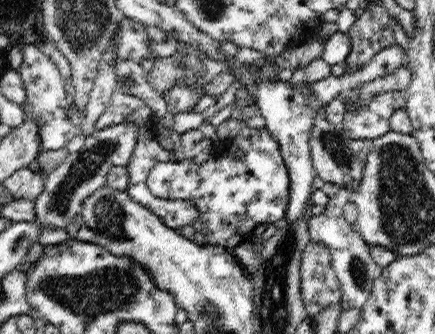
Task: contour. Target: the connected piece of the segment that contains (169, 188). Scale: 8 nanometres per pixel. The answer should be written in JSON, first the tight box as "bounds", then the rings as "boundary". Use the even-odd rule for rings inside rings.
{"bounds":[146,127,289,250],"boundary":[[[246,127],[237,138],[215,148],[201,165],[195,165],[192,159],[155,163],[149,171],[146,184],[153,197],[167,201],[194,202],[201,213],[199,218],[205,224],[202,233],[205,234],[207,244],[219,245],[229,250],[246,242],[246,237],[251,236],[256,226],[284,218],[289,200],[287,167],[274,138],[271,138],[265,128],[253,130]]]}

